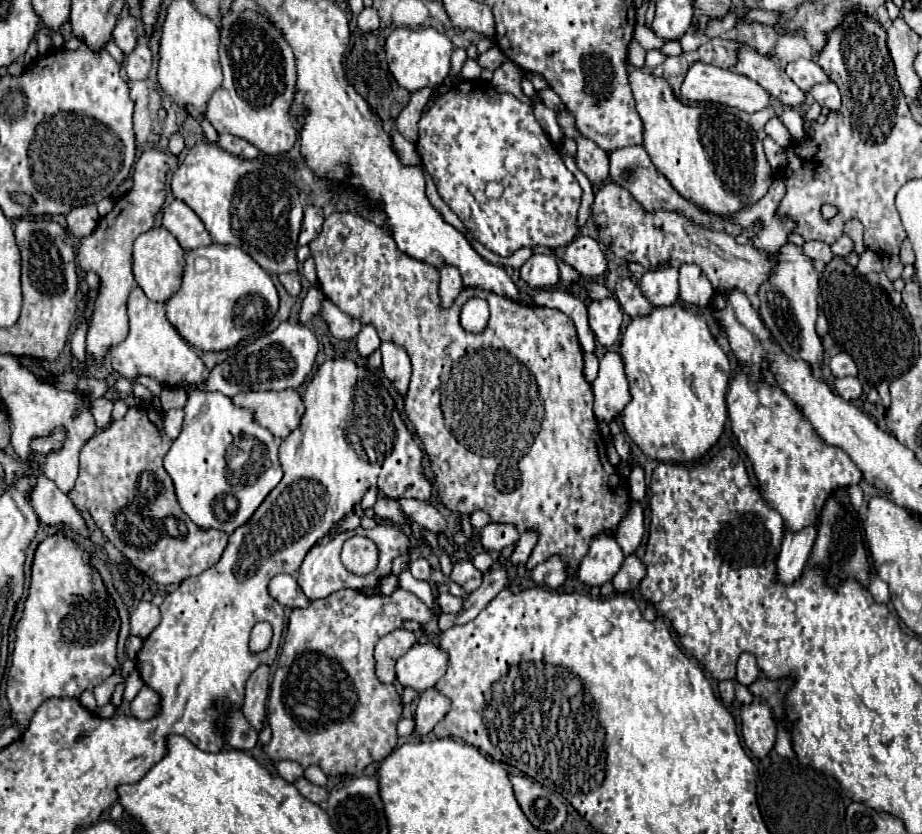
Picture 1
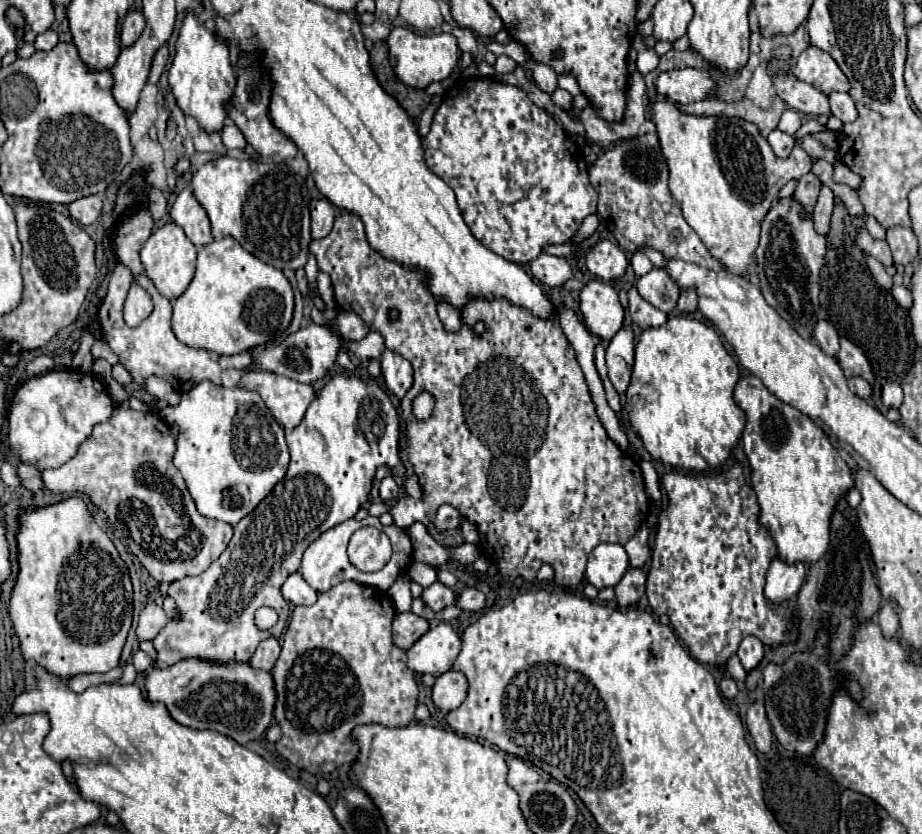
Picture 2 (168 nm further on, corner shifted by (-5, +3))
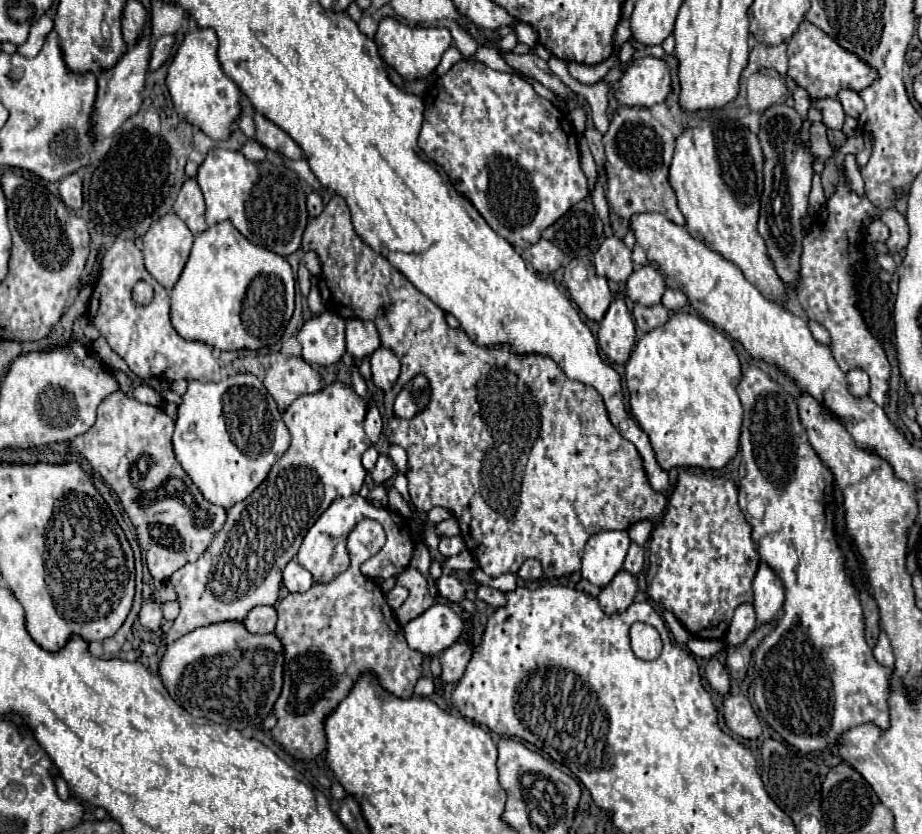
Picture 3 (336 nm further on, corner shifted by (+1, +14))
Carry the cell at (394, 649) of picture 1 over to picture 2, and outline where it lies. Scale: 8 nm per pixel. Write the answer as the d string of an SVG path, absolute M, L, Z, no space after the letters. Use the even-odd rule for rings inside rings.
M399 613L393 619L393 641L401 649L409 649L423 633L429 631L429 621L415 613Z

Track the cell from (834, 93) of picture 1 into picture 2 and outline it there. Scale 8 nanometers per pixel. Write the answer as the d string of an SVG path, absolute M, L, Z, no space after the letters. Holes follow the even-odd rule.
M831 93L829 95L829 103L831 103L831 113L835 117L839 117L843 123L855 121L857 115L859 115L849 93Z

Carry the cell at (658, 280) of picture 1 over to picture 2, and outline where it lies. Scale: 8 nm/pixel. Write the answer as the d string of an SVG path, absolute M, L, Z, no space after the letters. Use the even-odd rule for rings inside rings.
M651 269L647 275L639 277L637 291L645 301L653 307L671 313L677 305L681 289L673 283L673 279L665 273L665 269Z

